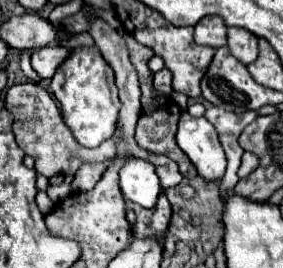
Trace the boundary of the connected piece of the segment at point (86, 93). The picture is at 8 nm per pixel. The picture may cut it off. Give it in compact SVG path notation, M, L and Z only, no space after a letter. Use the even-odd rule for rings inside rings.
M77 47L69 57L57 67L51 89L61 103L61 115L65 125L71 129L73 137L83 147L99 147L105 139L115 133L115 121L119 113L119 95L115 87L113 69L105 63L97 47Z

